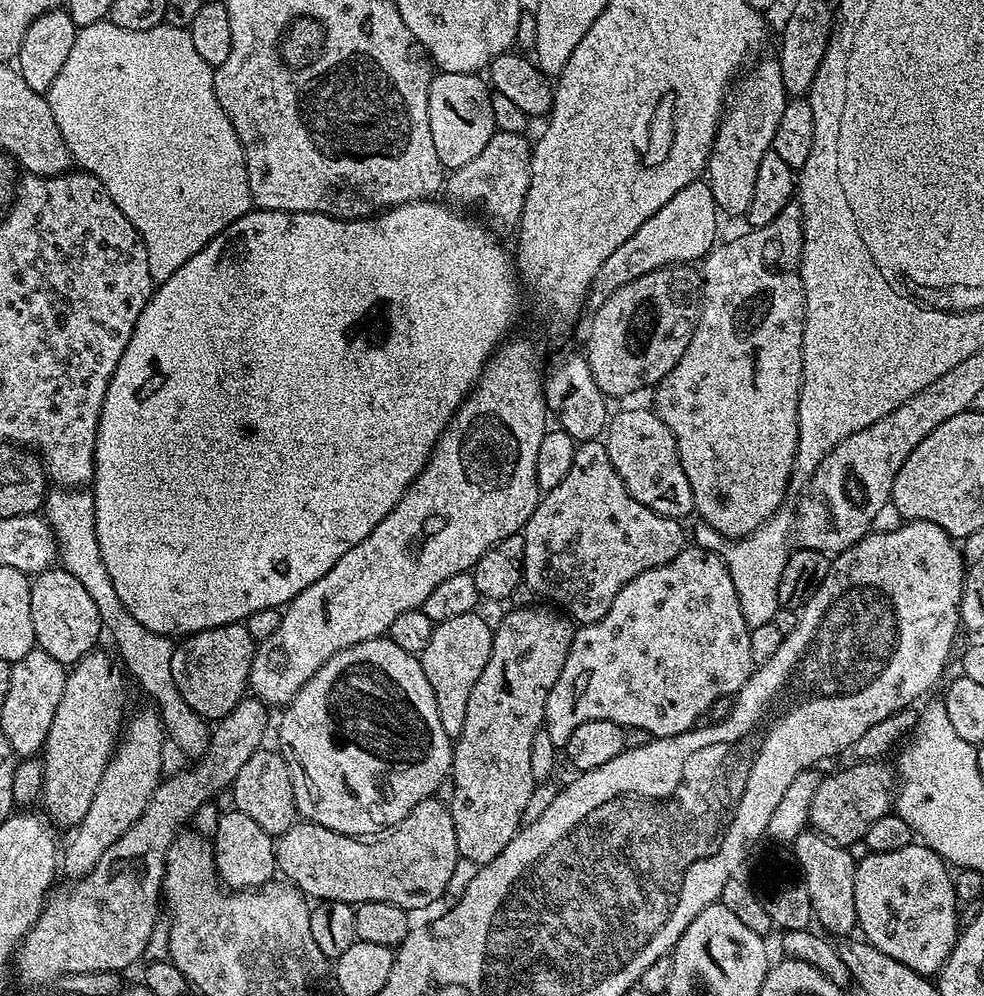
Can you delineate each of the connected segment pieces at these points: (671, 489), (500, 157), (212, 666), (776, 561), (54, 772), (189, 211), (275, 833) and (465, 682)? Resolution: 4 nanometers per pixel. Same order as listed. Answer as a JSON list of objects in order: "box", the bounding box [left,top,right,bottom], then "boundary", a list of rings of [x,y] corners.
[{"box":[602,407,694,521],"boundary":[[[651,407],[624,408],[617,416],[615,413],[606,425],[602,443],[606,446],[606,454],[610,454],[610,462],[614,466],[614,470],[618,470],[618,478],[622,478],[628,493],[638,502],[642,502],[642,506],[663,516],[668,516],[671,520],[683,521],[684,516],[693,515],[694,494],[690,482],[686,478],[686,470],[682,470],[674,434],[670,434],[666,422],[662,422],[662,418],[658,418]]]},{"box":[443,132,532,225],"boundary":[[[495,132],[490,142],[486,142],[484,149],[471,162],[447,173],[443,195],[448,195],[447,199],[453,205],[465,209],[477,208],[481,217],[489,216],[500,224],[519,225],[522,206],[526,202],[526,190],[530,190],[532,144],[526,137],[518,132]]]},{"box":[170,622,257,722],"boundary":[[[244,622],[214,626],[183,637],[172,649],[170,670],[179,694],[190,709],[208,722],[221,720],[230,714],[249,691],[248,679],[256,645],[257,641],[250,638],[248,625]]]},{"box":[695,511,794,629],"boundary":[[[791,511],[775,512],[758,530],[741,540],[730,540],[718,534],[709,524],[697,523],[695,547],[713,552],[724,561],[730,574],[730,582],[734,582],[734,590],[738,590],[738,606],[742,606],[742,618],[746,618],[749,629],[771,624],[774,614],[780,609],[778,602],[778,581],[782,579],[782,566],[786,566],[786,558],[790,551],[790,537],[794,532],[794,516]]]},{"box":[42,651,125,829],"boundary":[[[100,651],[87,652],[78,663],[67,669],[62,699],[58,701],[58,710],[54,710],[54,722],[50,722],[50,734],[46,734],[42,749],[42,812],[57,829],[75,829],[82,818],[86,818],[86,810],[90,810],[90,802],[94,802],[98,782],[102,782],[102,774],[106,774],[106,766],[117,747],[118,733],[125,719],[125,677],[121,665]]]},{"box":[46,20,253,282],"boundary":[[[99,20],[94,22],[94,26],[86,26],[77,31],[74,38],[74,46],[70,50],[70,55],[66,57],[58,78],[54,78],[54,86],[46,94],[50,114],[54,114],[54,122],[58,122],[58,130],[62,130],[62,138],[70,150],[73,161],[83,171],[89,172],[110,194],[114,206],[122,210],[122,214],[138,230],[142,242],[146,246],[146,258],[150,262],[150,274],[153,281],[159,282],[170,278],[178,266],[185,262],[190,262],[202,246],[206,246],[226,226],[230,226],[238,218],[242,218],[246,213],[253,211],[252,195],[250,194],[250,182],[246,174],[246,162],[244,161],[244,151],[238,142],[238,134],[234,134],[234,126],[230,126],[230,118],[222,110],[218,98],[214,94],[214,78],[212,77],[213,65],[207,64],[198,55],[198,49],[194,46],[187,28],[170,26],[169,24],[159,24],[150,30],[122,30],[122,26],[114,26],[111,20]]]},{"box":[230,750,297,838],"boundary":[[[261,750],[254,753],[246,761],[246,766],[238,770],[238,778],[234,778],[230,795],[236,803],[233,804],[235,811],[250,814],[250,818],[254,818],[254,822],[258,822],[258,826],[262,826],[262,830],[266,830],[274,838],[280,837],[283,832],[290,830],[292,825],[297,823],[294,786],[290,778],[290,770],[279,751]]]},{"box":[419,611,494,742],"boundary":[[[479,611],[467,612],[437,624],[434,634],[430,634],[426,650],[419,655],[422,670],[426,670],[426,679],[430,682],[430,690],[434,690],[434,702],[438,702],[438,719],[442,722],[442,730],[446,730],[454,742],[462,734],[462,725],[466,722],[470,693],[490,661],[494,628],[480,615]]]}]

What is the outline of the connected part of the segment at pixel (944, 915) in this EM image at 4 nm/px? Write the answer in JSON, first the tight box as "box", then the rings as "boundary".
{"box":[854,842,962,978],"boundary":[[[923,842],[890,850],[890,854],[868,852],[856,865],[854,910],[863,939],[919,976],[932,978],[939,973],[962,931],[961,925],[956,925],[954,876],[948,871],[944,859]]]}

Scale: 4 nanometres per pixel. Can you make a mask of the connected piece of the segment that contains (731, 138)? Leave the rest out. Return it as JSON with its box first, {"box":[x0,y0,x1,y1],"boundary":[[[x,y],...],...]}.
{"box":[706,59,790,217],"boundary":[[[779,59],[760,60],[754,64],[729,87],[720,125],[712,140],[712,153],[708,156],[706,179],[710,194],[714,194],[717,209],[728,216],[743,217],[747,213],[750,198],[754,198],[754,178],[758,178],[762,154],[770,151],[774,130],[778,130],[782,110],[786,110],[790,99],[782,82]]]}

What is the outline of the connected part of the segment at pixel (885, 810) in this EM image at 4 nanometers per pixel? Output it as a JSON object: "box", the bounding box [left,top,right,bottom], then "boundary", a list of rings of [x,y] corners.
{"box":[806,762,894,846],"boundary":[[[855,762],[849,768],[836,772],[833,776],[825,775],[820,781],[818,790],[814,790],[814,798],[806,810],[806,820],[811,831],[817,832],[819,836],[825,836],[834,844],[845,846],[859,845],[864,839],[866,830],[878,822],[878,818],[889,815],[894,808],[894,772],[884,762]]]}

